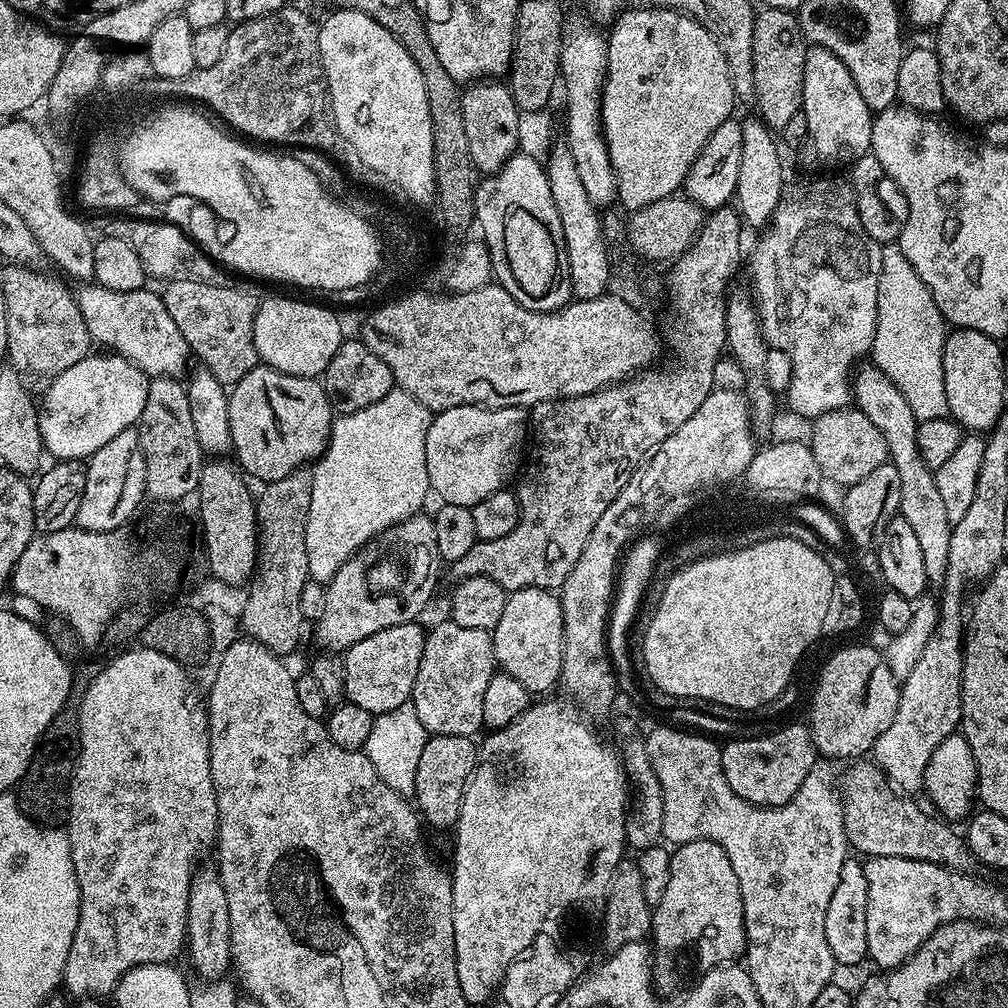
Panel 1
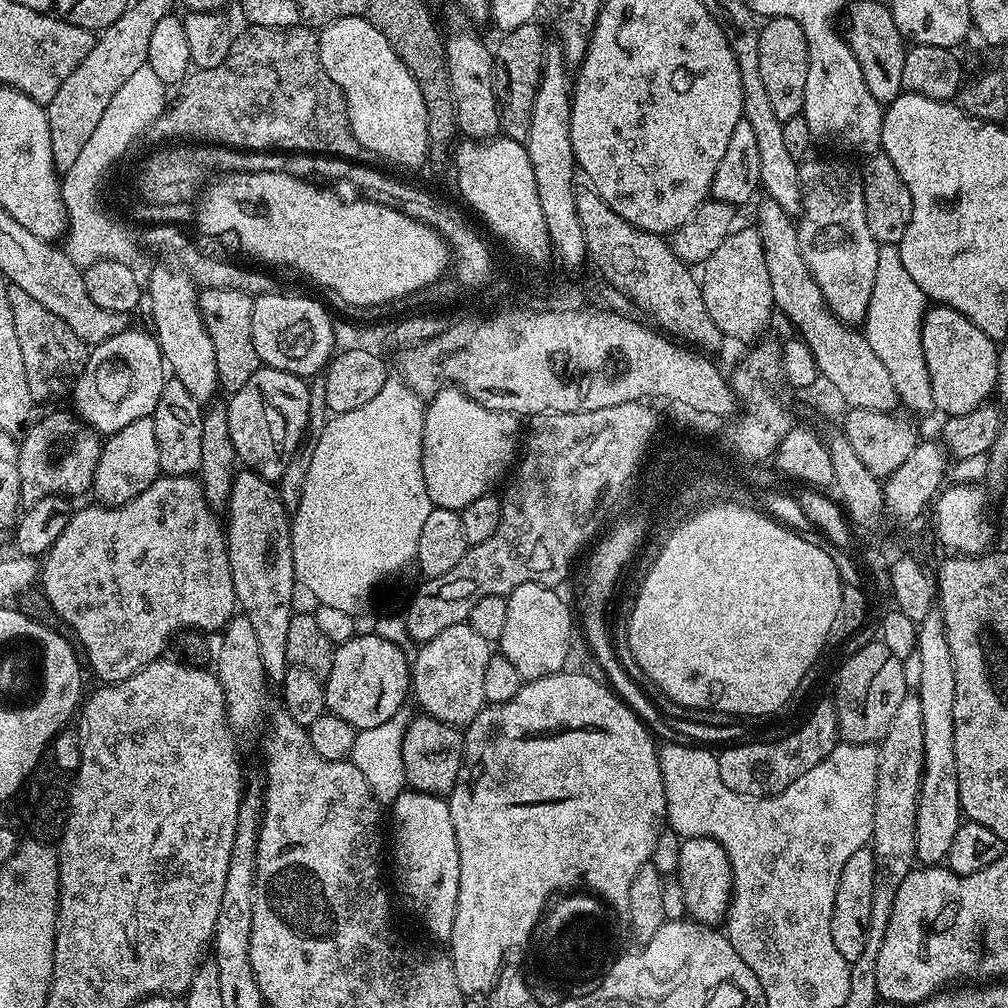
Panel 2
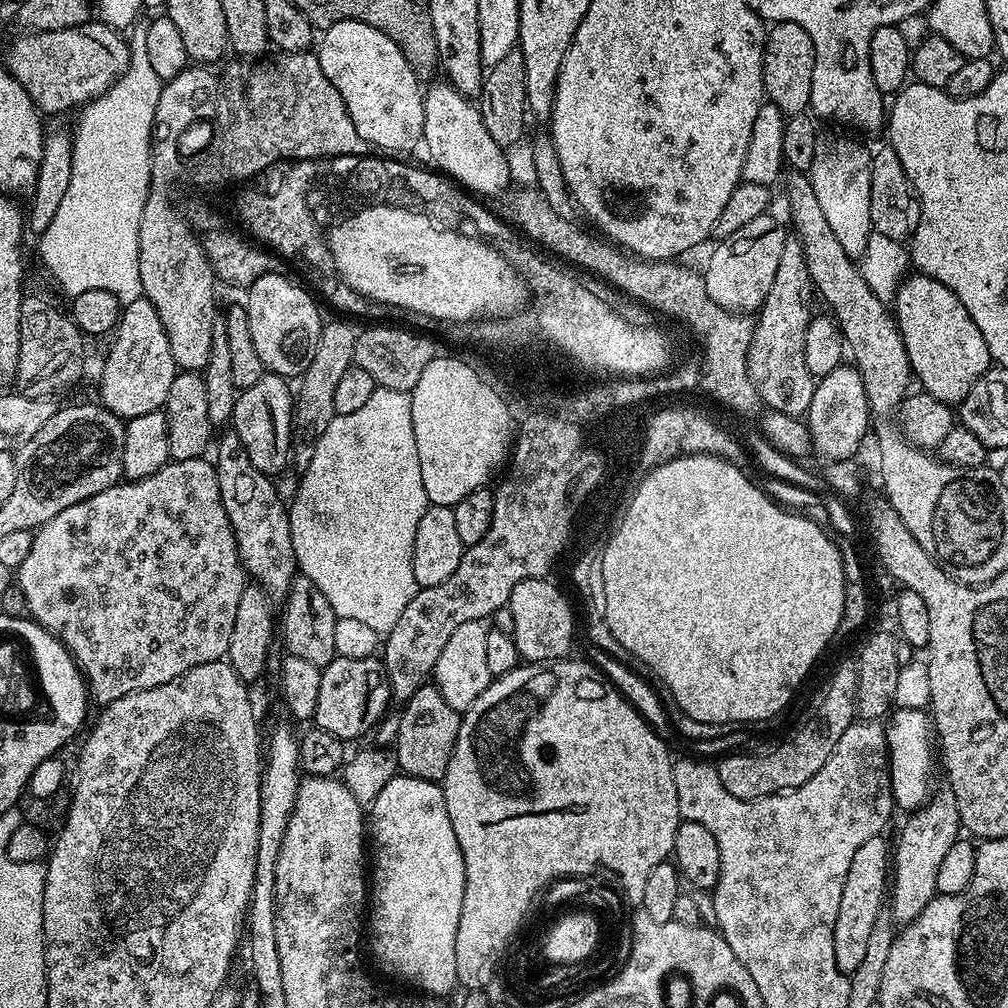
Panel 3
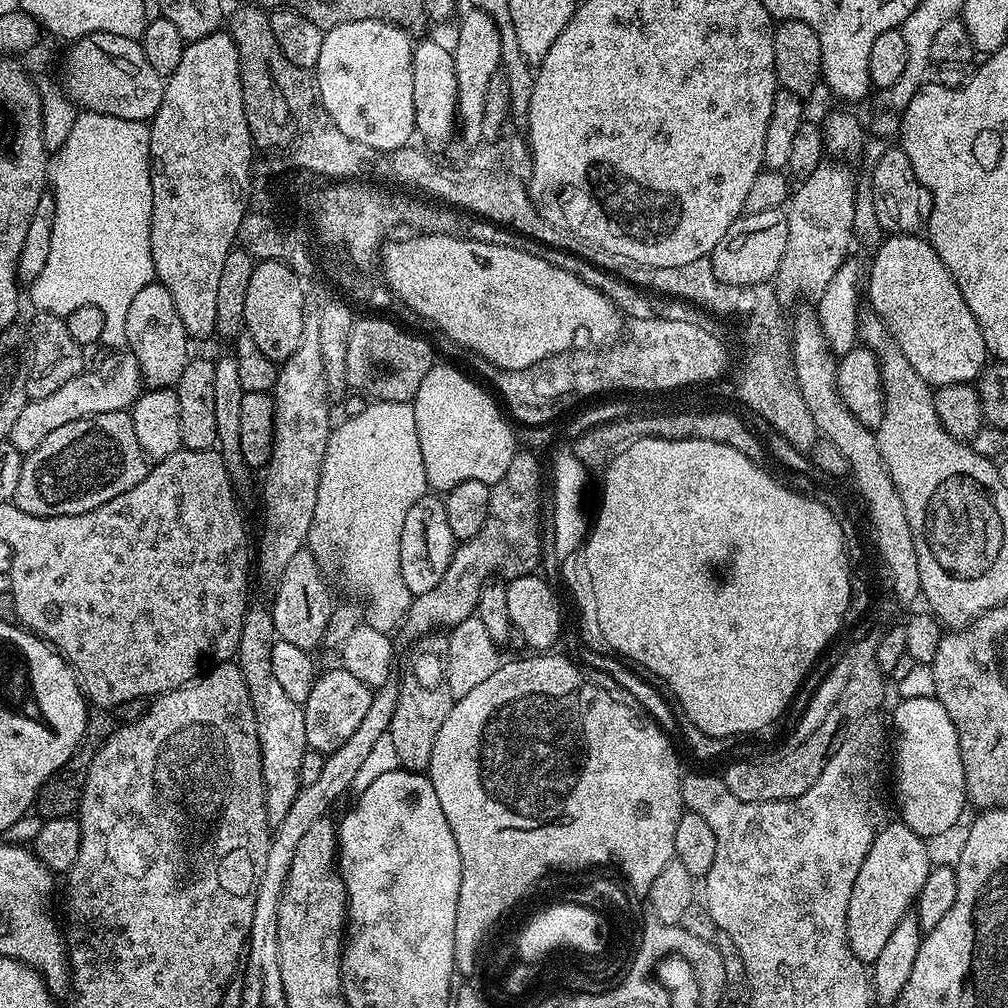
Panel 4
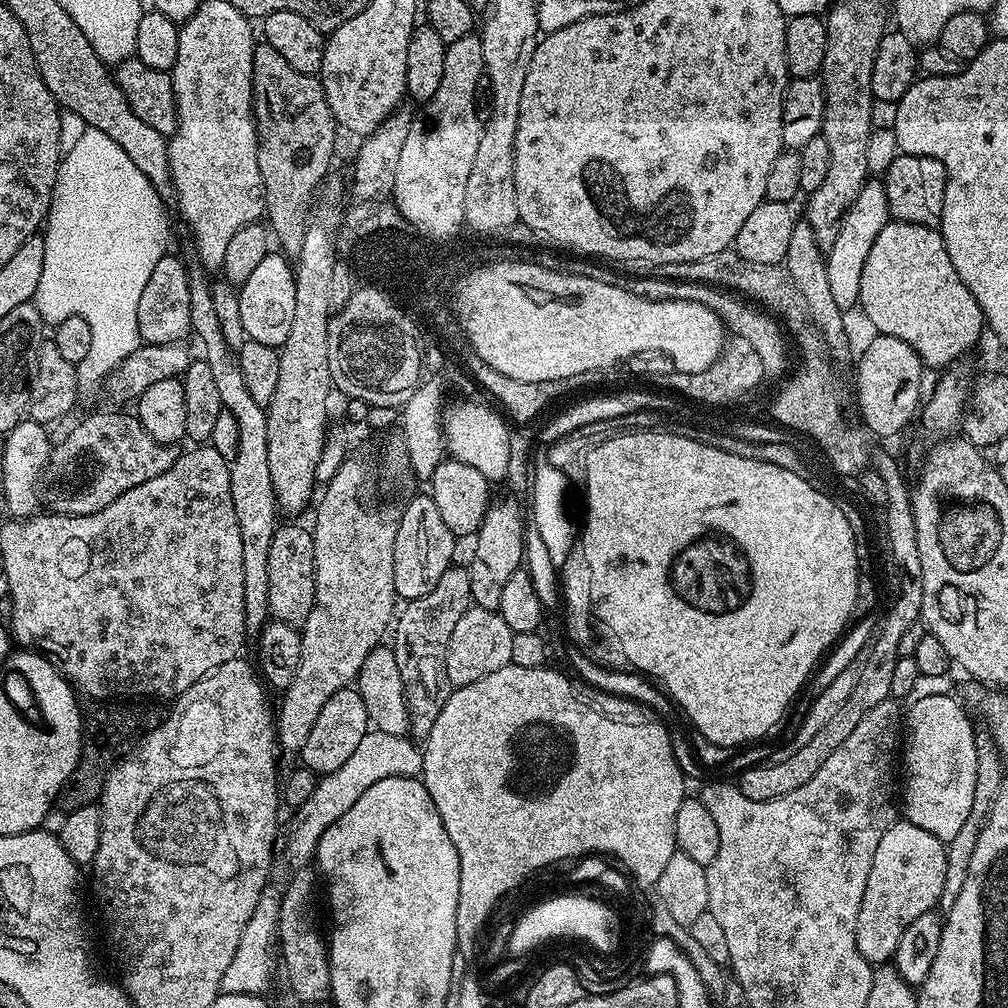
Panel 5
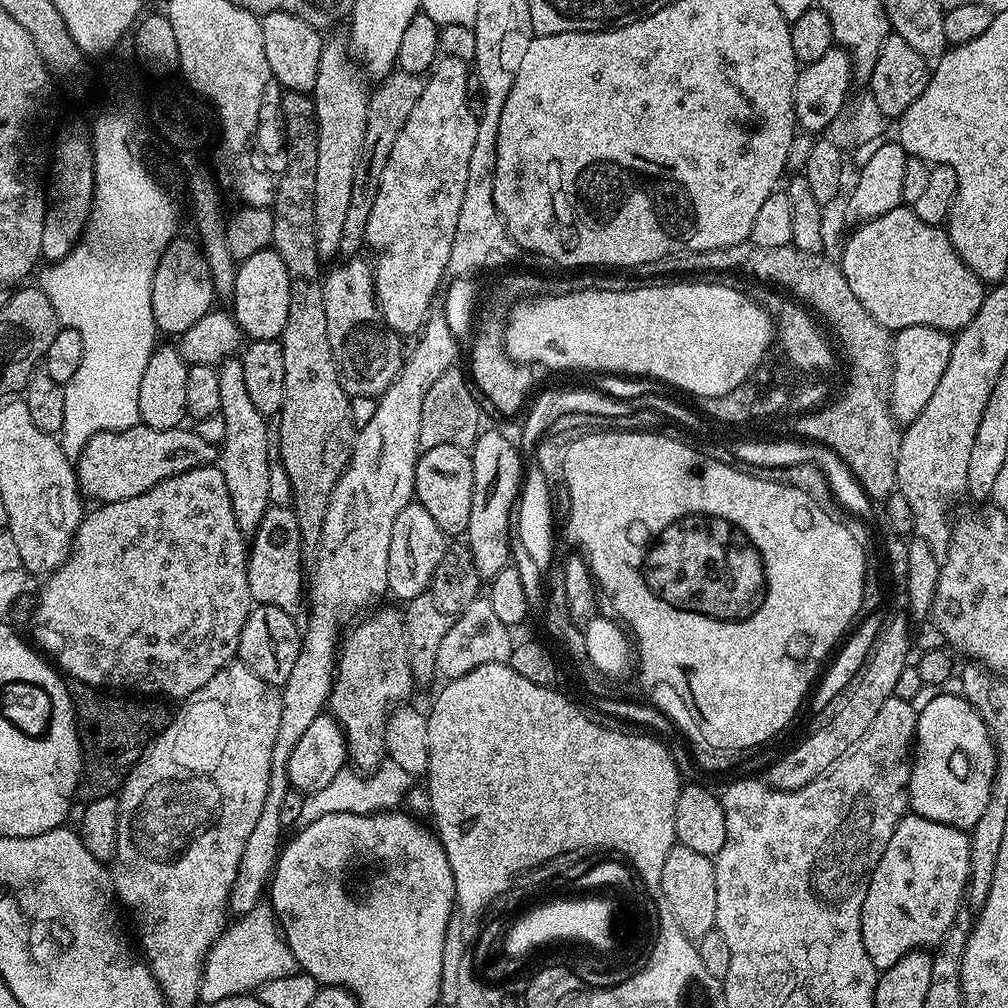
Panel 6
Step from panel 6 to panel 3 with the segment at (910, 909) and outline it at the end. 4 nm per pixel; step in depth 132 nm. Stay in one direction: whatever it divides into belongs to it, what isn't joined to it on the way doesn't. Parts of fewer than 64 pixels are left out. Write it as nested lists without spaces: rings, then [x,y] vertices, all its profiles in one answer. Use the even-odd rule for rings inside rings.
[[[883,835],[870,838],[870,842],[855,852],[850,871],[846,874],[846,886],[842,886],[838,922],[834,922],[834,962],[838,962],[838,970],[849,974],[858,970],[866,954],[874,922],[878,922],[878,914],[886,908],[886,893],[890,888],[890,844],[884,839]]]

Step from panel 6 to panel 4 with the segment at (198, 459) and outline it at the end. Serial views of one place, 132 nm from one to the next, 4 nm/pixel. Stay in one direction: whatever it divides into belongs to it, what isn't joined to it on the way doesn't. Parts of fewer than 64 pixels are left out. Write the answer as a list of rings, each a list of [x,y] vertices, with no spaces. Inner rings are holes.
[[[127,411],[94,414],[90,418],[78,418],[78,422],[66,422],[66,426],[58,426],[58,430],[53,430],[34,451],[25,455],[22,474],[18,478],[18,490],[14,490],[11,501],[18,506],[18,510],[22,510],[26,514],[34,514],[35,516],[73,516],[74,514],[86,514],[90,510],[102,506],[102,502],[110,502],[110,498],[118,498],[118,494],[130,490],[138,482],[142,482],[142,478],[146,478],[149,467],[149,457],[145,456],[142,446],[138,446],[138,434],[134,434],[134,422]]]

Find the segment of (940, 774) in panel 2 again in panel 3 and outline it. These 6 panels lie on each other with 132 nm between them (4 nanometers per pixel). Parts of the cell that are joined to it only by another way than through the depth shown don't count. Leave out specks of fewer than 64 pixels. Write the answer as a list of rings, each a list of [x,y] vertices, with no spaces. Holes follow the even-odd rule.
[[[947,786],[941,787],[941,792],[933,791],[926,803],[905,820],[908,821],[901,826],[896,844],[894,840],[894,855],[890,860],[890,911],[893,921],[900,926],[918,918],[937,895],[938,869],[950,846],[962,836],[958,806]]]

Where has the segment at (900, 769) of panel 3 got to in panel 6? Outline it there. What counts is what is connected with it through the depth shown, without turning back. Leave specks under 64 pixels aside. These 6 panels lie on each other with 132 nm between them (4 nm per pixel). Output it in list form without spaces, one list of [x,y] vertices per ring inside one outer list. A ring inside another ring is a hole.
[[[963,695],[934,698],[917,715],[914,763],[908,779],[908,802],[915,815],[971,830],[990,802],[995,773],[992,736]]]

